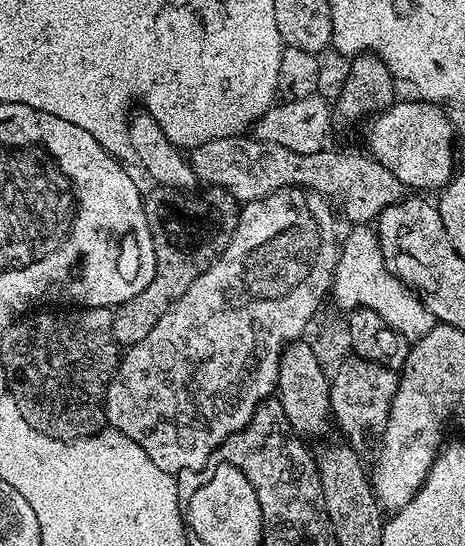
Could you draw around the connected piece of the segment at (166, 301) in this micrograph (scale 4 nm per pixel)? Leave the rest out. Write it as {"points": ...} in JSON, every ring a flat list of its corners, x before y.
{"points":[[152,185,150,189,151,191,146,191,143,200,143,211,147,217,149,232,153,236,155,275,149,288,145,288,145,292,137,292,137,296,133,296,133,300,121,304,114,311,113,332,120,347,123,348,141,344,141,340,145,340,145,336,149,336,149,332,153,332,153,328,157,328,157,320,161,320,161,316,165,316,165,312,169,312,171,305,177,300,181,300,181,296,185,296,185,292,189,292,189,284,193,284,193,280,197,280,197,276,201,276,201,272,210,268,219,259,221,252,225,252,225,248,229,248,229,240,233,240,233,232,237,232,239,223,240,202,229,192,216,186,200,189,197,194,199,198,194,198,197,197,194,193,175,190,173,187]]}

